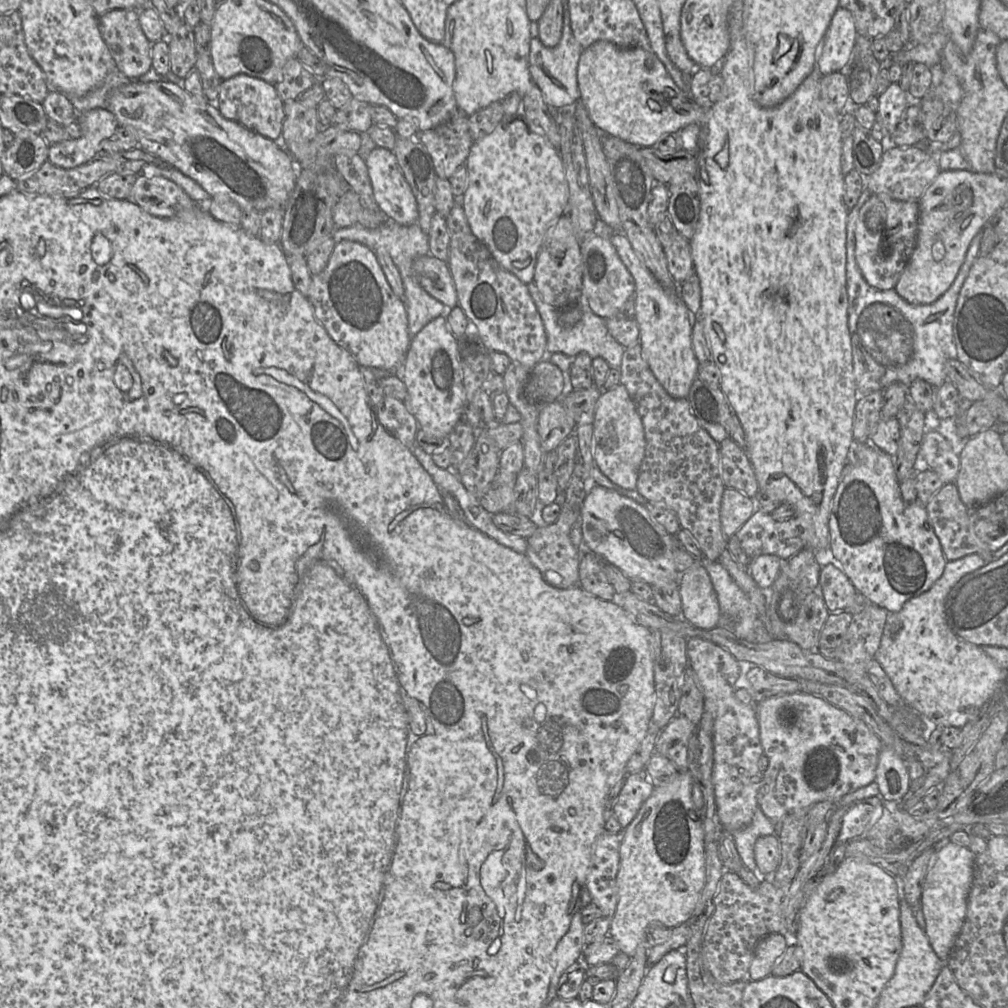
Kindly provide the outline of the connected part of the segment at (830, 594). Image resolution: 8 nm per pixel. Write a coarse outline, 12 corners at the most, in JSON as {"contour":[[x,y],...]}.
{"contour":[[829,563],[819,582],[826,607],[843,612],[857,590],[846,574]]}

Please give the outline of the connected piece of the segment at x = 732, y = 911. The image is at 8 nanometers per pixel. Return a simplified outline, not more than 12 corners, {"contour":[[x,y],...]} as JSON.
{"contour":[[724,871],[702,946],[717,982],[750,981],[787,934],[787,888]]}

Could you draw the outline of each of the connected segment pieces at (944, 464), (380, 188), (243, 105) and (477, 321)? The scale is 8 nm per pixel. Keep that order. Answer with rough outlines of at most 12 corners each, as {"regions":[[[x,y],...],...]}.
{"regions":[[[937,430],[923,436],[919,457],[943,483],[955,483],[960,458]],[[392,150],[365,160],[387,220],[418,222],[416,197]],[[240,73],[214,104],[226,119],[279,141],[284,103],[275,85]],[[446,216],[458,305],[489,351],[532,369],[547,334],[525,283]]]}

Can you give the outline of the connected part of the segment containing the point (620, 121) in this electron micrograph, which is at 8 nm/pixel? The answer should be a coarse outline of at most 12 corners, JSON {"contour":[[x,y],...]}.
{"contour":[[598,40],[578,88],[601,133],[652,147],[701,123],[652,51]]}

